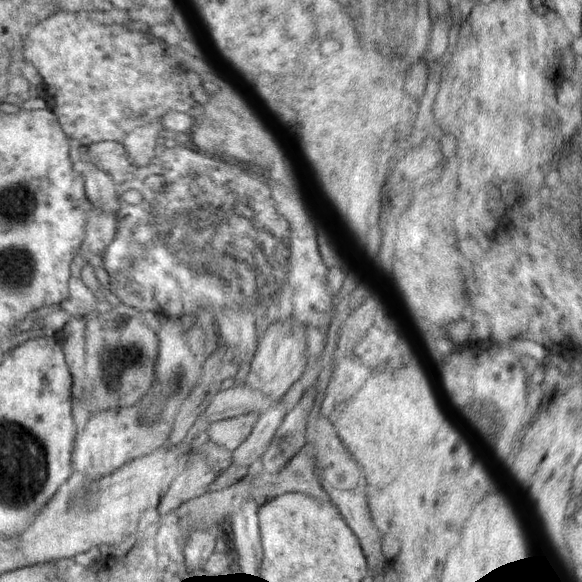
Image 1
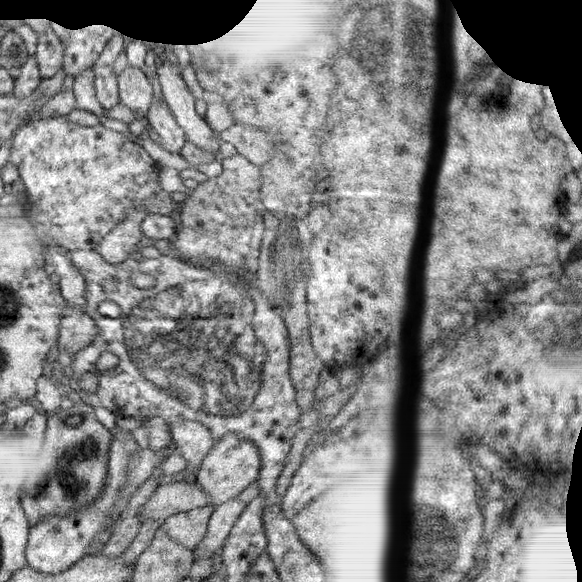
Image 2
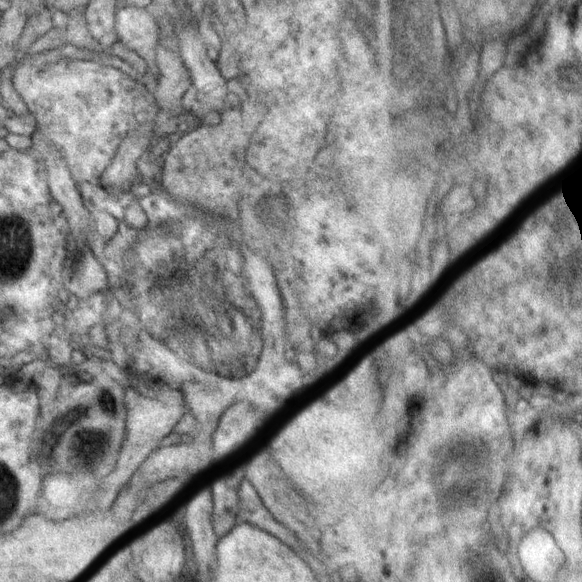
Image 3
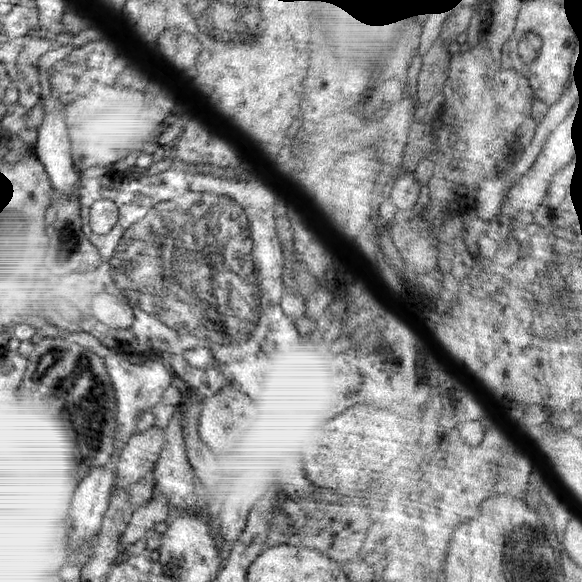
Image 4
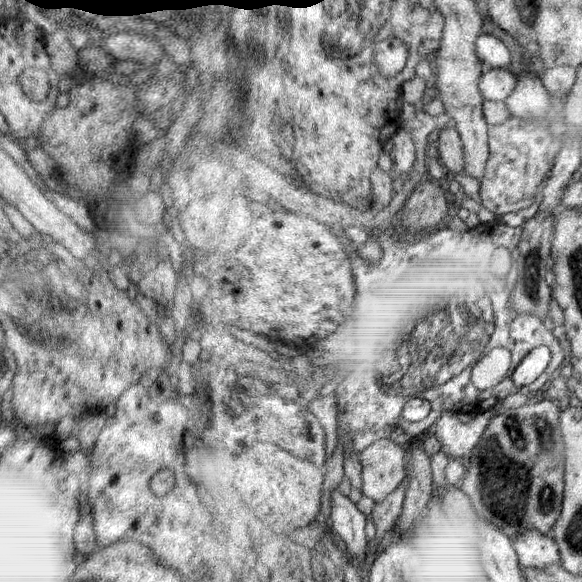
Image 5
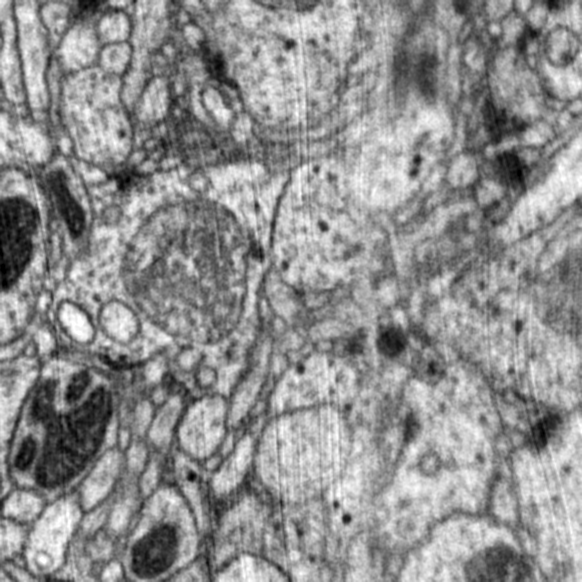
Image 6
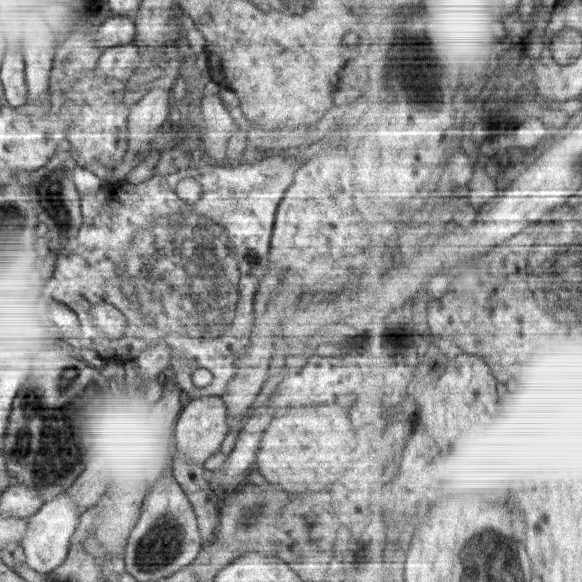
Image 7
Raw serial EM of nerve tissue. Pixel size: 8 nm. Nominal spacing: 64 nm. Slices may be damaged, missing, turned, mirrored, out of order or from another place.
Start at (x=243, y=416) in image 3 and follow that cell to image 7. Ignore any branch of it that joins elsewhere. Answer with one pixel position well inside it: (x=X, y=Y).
(x=198, y=433)

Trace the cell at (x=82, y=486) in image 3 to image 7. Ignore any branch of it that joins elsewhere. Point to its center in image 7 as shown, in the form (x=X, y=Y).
(x=18, y=501)

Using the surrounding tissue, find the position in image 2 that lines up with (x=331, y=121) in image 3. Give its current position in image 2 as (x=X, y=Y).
(x=329, y=153)

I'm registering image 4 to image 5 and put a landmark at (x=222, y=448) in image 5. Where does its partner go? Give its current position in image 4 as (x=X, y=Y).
(x=408, y=407)

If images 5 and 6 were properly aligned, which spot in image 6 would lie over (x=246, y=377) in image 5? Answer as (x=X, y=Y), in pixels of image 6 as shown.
(x=345, y=338)

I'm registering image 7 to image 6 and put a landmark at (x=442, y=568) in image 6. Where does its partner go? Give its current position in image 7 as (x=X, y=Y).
(x=441, y=554)

